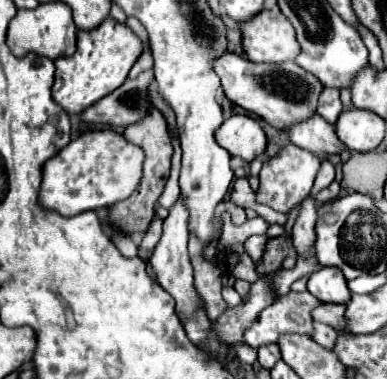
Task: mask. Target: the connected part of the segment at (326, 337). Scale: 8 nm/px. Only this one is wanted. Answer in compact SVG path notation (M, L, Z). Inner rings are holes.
M314 321L314 331L312 331L312 339L316 343L320 343L322 347L326 349L332 349L334 347L334 339L338 337L338 331L330 325L324 325L320 321Z

